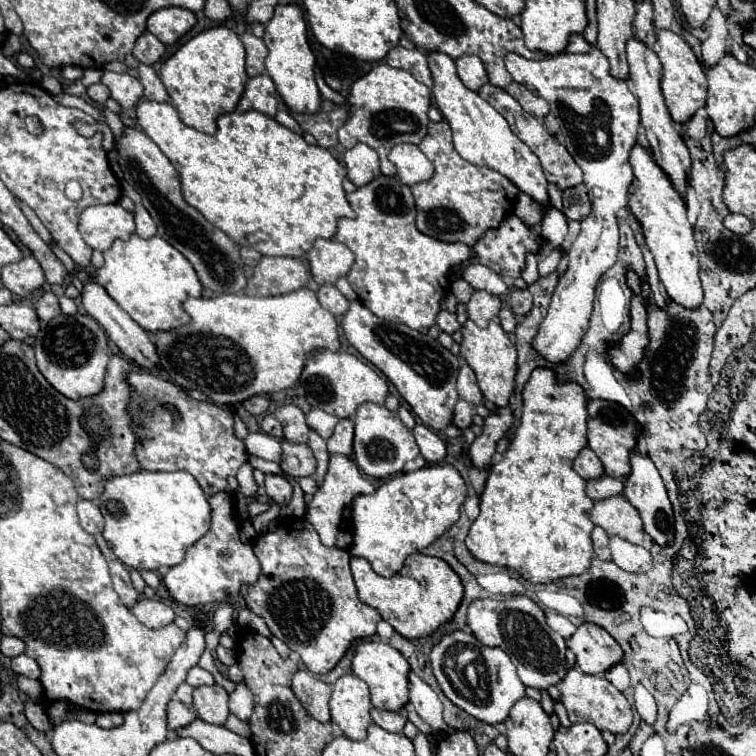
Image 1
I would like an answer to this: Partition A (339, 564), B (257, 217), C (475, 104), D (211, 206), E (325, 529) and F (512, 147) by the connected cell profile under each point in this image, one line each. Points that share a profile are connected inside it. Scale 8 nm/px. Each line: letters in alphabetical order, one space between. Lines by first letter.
A
B D
C F
E

